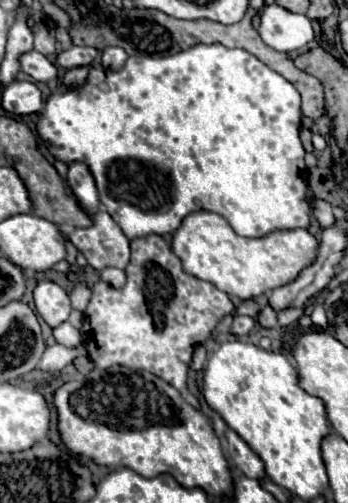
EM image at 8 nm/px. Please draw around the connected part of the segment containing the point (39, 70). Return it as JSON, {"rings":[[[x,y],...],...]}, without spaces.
{"rings":[[[29,50],[19,56],[19,66],[25,74],[29,74],[37,82],[49,82],[57,78],[57,66],[37,50]]]}

